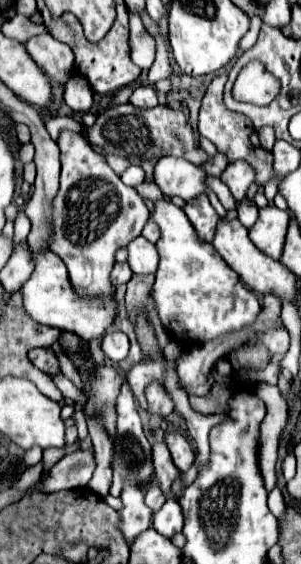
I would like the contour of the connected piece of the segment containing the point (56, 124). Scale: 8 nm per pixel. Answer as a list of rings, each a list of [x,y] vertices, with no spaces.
[[[51,117],[45,121],[45,127],[53,139],[59,139],[59,133],[65,129],[85,133],[85,125],[81,121],[77,121],[75,117]]]

